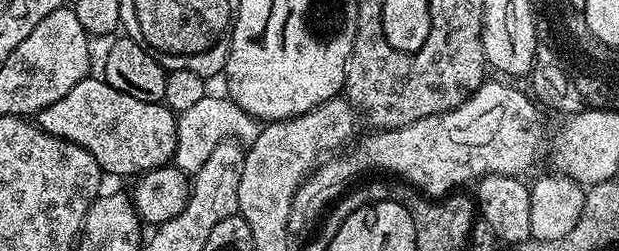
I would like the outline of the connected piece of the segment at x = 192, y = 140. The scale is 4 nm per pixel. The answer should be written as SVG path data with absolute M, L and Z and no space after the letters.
M205 93L202 101L196 102L191 109L179 112L176 120L176 153L174 166L185 173L194 173L202 169L206 157L214 151L215 146L228 140L235 140L241 145L258 141L261 120L242 110L237 103L223 94Z

